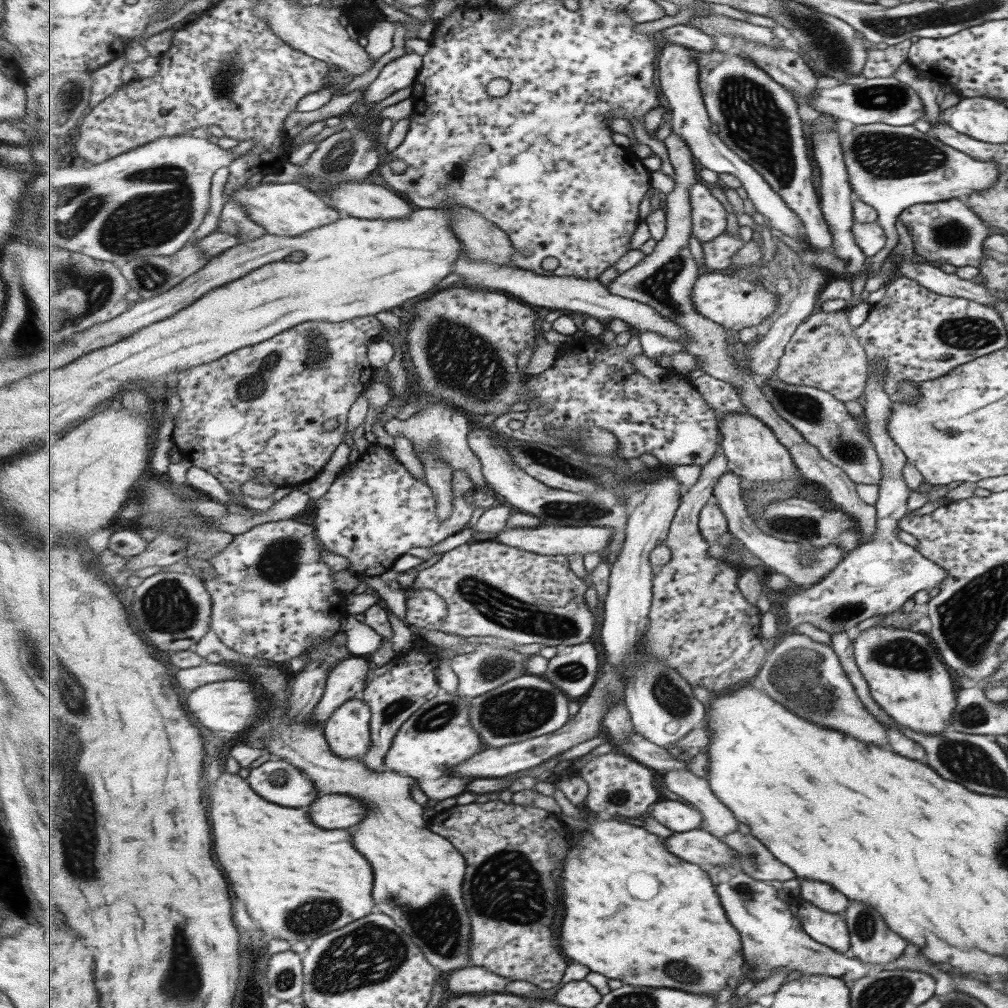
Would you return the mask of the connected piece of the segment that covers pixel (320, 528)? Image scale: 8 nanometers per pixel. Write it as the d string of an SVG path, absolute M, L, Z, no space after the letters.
M369 445L353 466L347 466L333 481L328 491L317 500L316 515L312 525L317 530L319 542L332 553L351 560L348 570L364 578L381 576L391 570L396 560L407 554L411 548L430 548L443 542L449 536L456 535L465 529L473 518L475 508L469 505L469 498L480 488L469 474L455 471L452 480L454 486L454 511L449 520L438 517L438 501L434 490L423 482L413 478L409 470L393 457L392 450L378 445Z

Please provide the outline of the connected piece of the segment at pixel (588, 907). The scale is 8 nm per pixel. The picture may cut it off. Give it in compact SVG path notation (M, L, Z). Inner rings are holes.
M601 815L591 822L573 818L573 816L561 816L563 822L567 822L567 830L569 832L581 832L581 842L573 840L571 842L571 854L567 854L567 858L563 860L563 874L561 874L561 882L563 882L563 898L567 902L567 922L563 922L563 950L567 956L575 962L587 964L593 972L599 974L607 974L609 978L620 980L625 985L646 986L655 988L679 988L679 990L687 990L695 994L719 994L721 990L727 988L729 978L734 977L741 982L746 978L746 959L743 956L742 933L737 932L733 928L733 924L729 922L726 910L719 896L715 883L712 882L710 875L704 866L698 865L670 851L665 846L665 838L659 837L657 834L647 832L641 826L633 826L627 822L619 822L618 817L608 817Z

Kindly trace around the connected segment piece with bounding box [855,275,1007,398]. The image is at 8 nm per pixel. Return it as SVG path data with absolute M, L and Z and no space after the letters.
M898 275L887 282L885 290L883 298L869 306L864 322L855 331L865 348L868 370L875 359L883 361L883 393L890 398L902 380L920 383L943 377L955 366L1006 348L1003 321L993 307L931 292L915 280Z

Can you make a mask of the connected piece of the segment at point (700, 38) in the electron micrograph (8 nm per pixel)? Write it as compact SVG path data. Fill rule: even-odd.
M677 25L674 27L666 28L661 31L663 38L666 42L672 42L685 48L695 49L696 51L710 53L715 50L715 36L711 36L699 27L690 25Z

